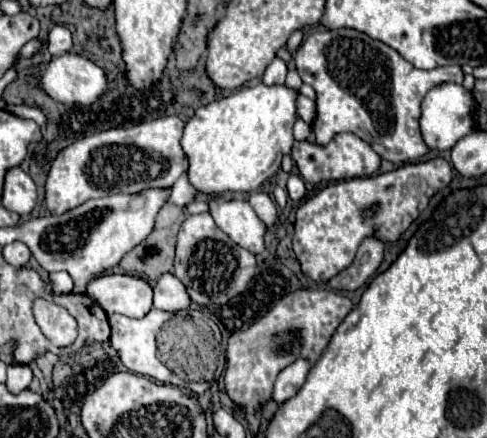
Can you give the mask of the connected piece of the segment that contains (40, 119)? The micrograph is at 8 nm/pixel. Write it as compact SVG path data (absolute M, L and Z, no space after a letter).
M8 105L6 111L24 119L34 120L39 126L46 125L45 115L37 108L26 105Z

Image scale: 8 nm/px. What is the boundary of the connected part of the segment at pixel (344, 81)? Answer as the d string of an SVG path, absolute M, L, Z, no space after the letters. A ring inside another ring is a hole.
M355 29L311 33L294 60L303 83L309 83L317 93L315 141L327 145L339 133L353 133L391 163L413 161L429 151L419 133L419 103L425 93L441 83L463 83L459 65L419 71L383 41Z

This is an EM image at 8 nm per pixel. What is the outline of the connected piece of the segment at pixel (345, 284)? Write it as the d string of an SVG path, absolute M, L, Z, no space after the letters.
M367 237L353 259L353 263L331 279L331 287L339 291L355 291L377 271L383 261L385 243L379 237Z

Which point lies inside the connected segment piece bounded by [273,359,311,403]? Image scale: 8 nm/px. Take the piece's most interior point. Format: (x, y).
(290, 380)

